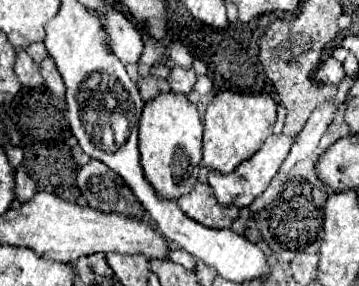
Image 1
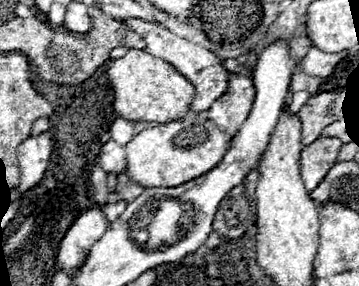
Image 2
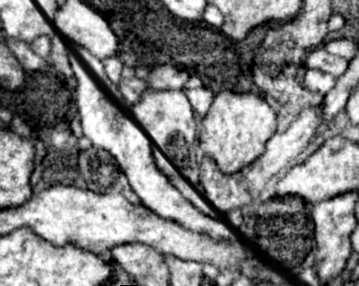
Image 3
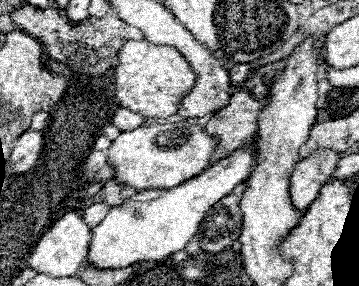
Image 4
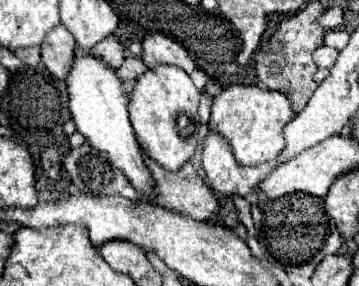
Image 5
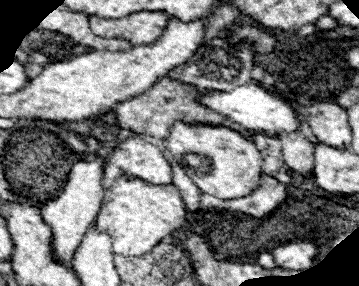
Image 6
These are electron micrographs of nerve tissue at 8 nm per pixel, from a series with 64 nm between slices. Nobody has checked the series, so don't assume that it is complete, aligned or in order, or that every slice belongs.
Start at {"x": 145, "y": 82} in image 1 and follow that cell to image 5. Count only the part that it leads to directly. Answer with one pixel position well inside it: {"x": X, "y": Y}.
{"x": 133, "y": 68}

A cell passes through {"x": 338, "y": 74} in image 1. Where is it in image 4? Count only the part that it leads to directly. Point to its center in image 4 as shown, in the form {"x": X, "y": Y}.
{"x": 98, "y": 6}

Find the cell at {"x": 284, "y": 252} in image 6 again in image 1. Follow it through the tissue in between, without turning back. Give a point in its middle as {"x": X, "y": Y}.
{"x": 204, "y": 3}

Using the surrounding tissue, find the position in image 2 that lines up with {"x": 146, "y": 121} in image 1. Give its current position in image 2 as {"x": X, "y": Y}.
{"x": 166, "y": 181}

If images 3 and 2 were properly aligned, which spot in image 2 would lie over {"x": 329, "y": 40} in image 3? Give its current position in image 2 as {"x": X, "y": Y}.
{"x": 38, "y": 16}

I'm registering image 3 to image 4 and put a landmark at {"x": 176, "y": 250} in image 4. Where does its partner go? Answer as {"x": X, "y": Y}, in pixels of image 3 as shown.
{"x": 83, "y": 119}

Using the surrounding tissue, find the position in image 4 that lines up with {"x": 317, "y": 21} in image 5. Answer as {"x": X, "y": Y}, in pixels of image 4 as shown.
{"x": 44, "y": 19}

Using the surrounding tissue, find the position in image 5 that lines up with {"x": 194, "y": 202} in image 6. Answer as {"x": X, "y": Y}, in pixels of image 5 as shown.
{"x": 211, "y": 91}

